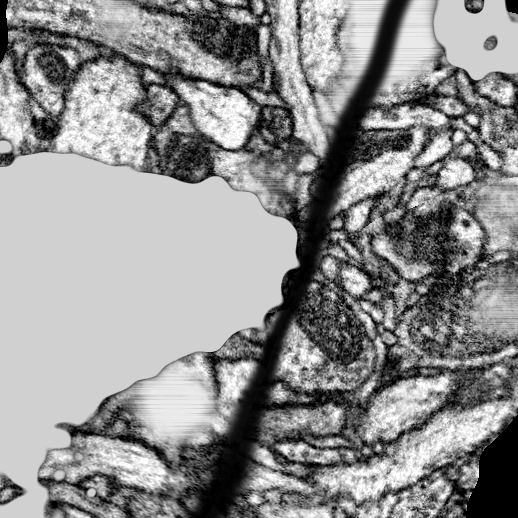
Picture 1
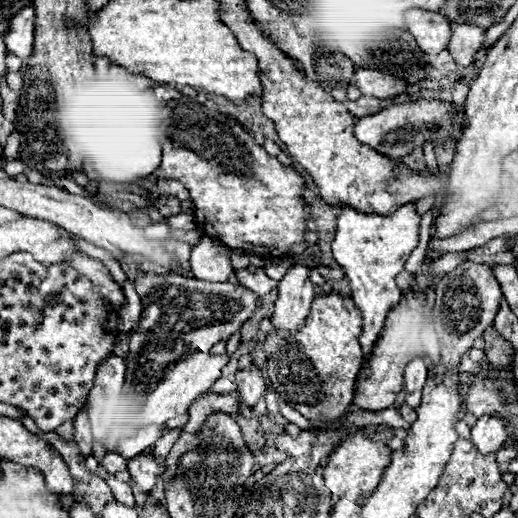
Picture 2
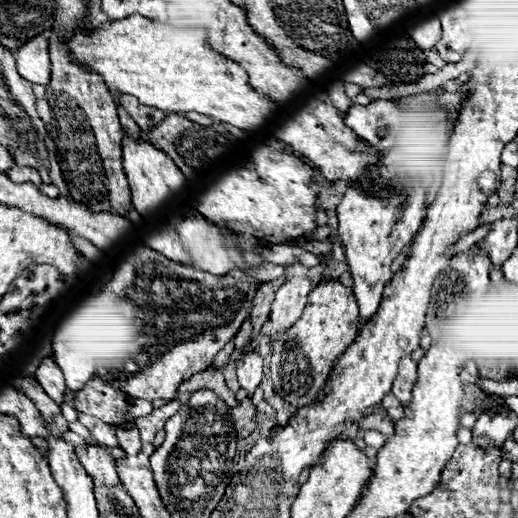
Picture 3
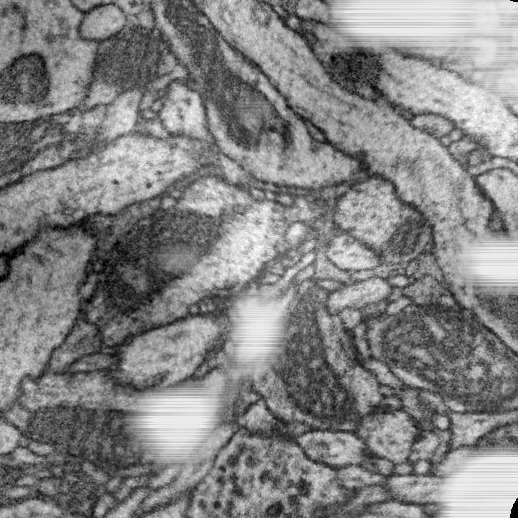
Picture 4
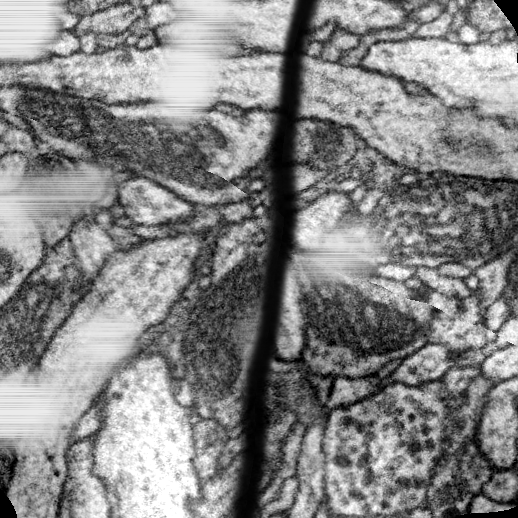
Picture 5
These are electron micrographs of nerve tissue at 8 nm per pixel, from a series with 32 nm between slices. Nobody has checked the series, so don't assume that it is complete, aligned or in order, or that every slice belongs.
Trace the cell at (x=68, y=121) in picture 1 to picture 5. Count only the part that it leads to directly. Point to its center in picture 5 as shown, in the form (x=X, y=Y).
(x=145, y=448)

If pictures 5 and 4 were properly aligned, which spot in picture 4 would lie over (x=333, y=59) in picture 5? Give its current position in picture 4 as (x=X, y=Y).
(x=463, y=161)

